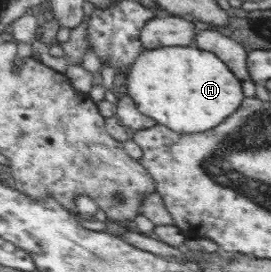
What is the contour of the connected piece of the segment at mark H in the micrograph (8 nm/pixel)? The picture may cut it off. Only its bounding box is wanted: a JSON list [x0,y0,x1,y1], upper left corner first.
[125,46,245,132]

